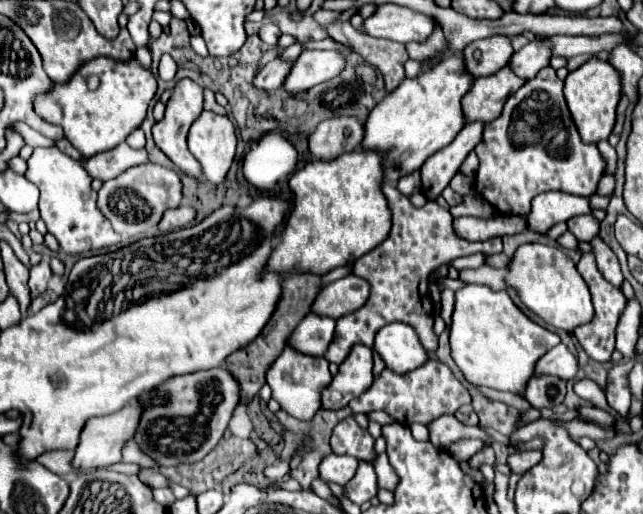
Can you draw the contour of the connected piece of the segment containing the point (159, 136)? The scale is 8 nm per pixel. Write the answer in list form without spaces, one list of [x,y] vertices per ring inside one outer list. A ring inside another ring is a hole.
[[[184,78],[180,80],[176,86],[174,86],[174,92],[166,104],[166,114],[160,122],[154,124],[152,128],[152,134],[154,134],[154,142],[156,146],[190,178],[194,180],[202,180],[202,172],[200,172],[200,162],[190,154],[188,146],[186,146],[186,136],[188,136],[188,130],[192,126],[192,122],[200,116],[202,112],[202,88],[192,82],[190,78]]]

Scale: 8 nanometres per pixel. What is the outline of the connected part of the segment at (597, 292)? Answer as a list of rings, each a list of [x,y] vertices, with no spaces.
[[[582,254],[580,262],[578,262],[578,272],[580,276],[586,280],[588,288],[590,288],[590,294],[592,294],[592,300],[594,300],[594,318],[588,322],[588,324],[582,324],[574,330],[574,336],[578,338],[580,346],[584,348],[584,352],[596,360],[596,362],[608,362],[610,360],[610,354],[614,352],[614,336],[616,336],[616,326],[618,326],[618,320],[622,316],[622,310],[626,308],[626,296],[622,294],[620,288],[612,286],[610,282],[604,280],[604,276],[598,272],[596,268],[596,260],[594,260],[594,254]]]

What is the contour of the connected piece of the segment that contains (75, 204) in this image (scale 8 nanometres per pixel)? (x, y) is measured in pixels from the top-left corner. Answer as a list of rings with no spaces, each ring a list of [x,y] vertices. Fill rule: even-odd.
[[[56,146],[36,148],[28,158],[28,170],[24,176],[40,190],[40,216],[46,222],[48,232],[60,242],[60,250],[66,254],[82,254],[120,242],[120,236],[96,208],[96,192],[90,188],[92,178],[88,178],[78,160],[72,160]]]

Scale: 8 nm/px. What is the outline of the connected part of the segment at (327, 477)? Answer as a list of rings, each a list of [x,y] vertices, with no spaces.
[[[330,454],[320,464],[320,478],[324,482],[334,482],[334,484],[346,486],[348,480],[352,480],[352,476],[356,474],[356,468],[358,468],[356,462],[358,460],[352,460],[352,456]]]

